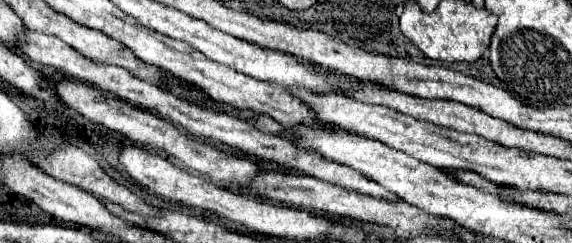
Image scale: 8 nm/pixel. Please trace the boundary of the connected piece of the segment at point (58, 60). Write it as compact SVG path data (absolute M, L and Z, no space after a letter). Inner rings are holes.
M26 30L24 32L24 40L20 40L16 44L16 48L28 56L32 62L36 64L44 64L44 66L52 66L68 76L74 76L78 80L84 80L86 84L96 84L98 88L104 88L106 92L112 92L114 96L138 106L138 108L144 108L144 110L150 110L154 112L156 116L164 118L164 120L170 120L174 126L186 130L188 134L192 134L194 138L202 138L202 140L208 140L212 144L220 144L220 146L228 146L228 148L234 148L234 150L240 150L248 156L256 156L260 160L268 160L268 162L274 162L278 168L282 170L288 170L288 172L298 172L298 174L308 174L308 176L316 176L318 180L324 180L324 182L330 182L330 184L340 184L342 188L356 188L358 192L364 192L368 196L384 196L384 200L400 200L396 198L394 194L390 194L384 186L376 184L374 180L368 180L364 174L356 172L354 168L350 166L344 166L344 164L336 164L336 162L328 162L324 160L322 156L318 156L316 152L302 152L302 150L296 150L290 142L286 142L284 138L280 136L268 136L256 128L250 128L248 124L244 124L242 120L236 120L236 118L230 118L228 114L214 114L214 112L208 112L204 108L198 108L196 104L188 104L186 100L176 100L174 96L168 96L166 92L160 92L160 88L156 88L154 84L148 84L146 80L140 80L136 76L132 76L128 70L120 68L120 66L114 66L114 64L104 64L104 62L96 62L96 60L90 60L86 58L84 54L76 52L72 46L64 44L60 38L56 36L46 36L46 34L40 34L40 32L32 32L32 30Z

